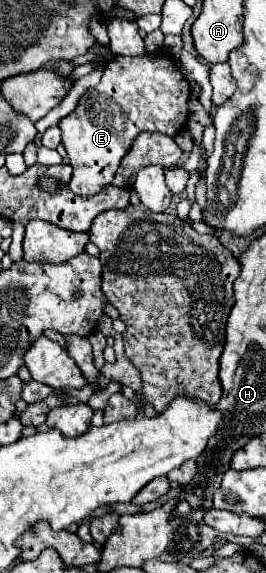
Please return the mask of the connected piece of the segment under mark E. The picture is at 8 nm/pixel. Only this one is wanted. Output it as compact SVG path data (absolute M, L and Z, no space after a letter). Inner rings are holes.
M167 52L107 60L101 82L87 90L75 112L59 122L63 146L73 166L69 190L89 196L111 184L121 158L141 132L161 132L173 138L189 118L189 94L189 82Z

